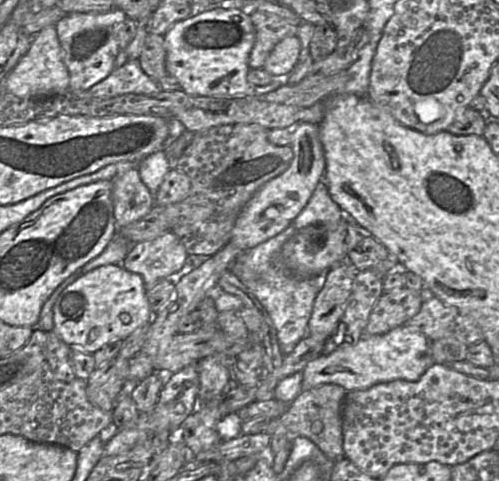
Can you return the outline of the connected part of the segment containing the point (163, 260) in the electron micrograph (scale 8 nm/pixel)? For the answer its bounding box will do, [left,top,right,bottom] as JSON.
[122,231,189,289]

